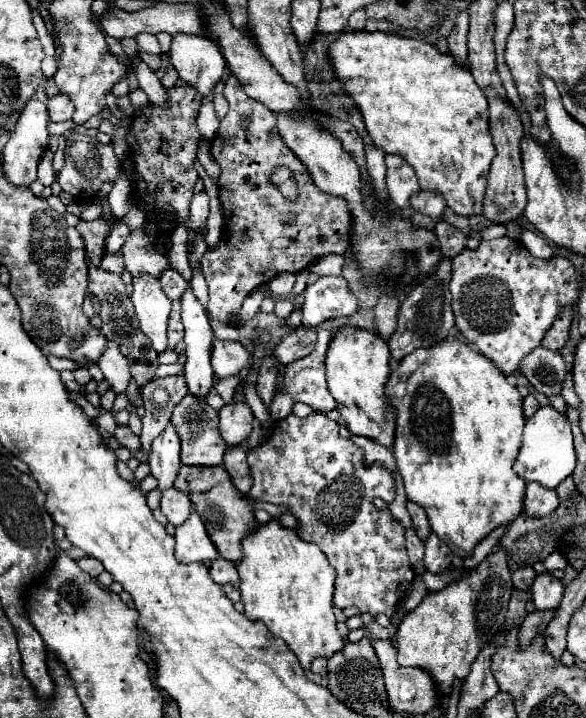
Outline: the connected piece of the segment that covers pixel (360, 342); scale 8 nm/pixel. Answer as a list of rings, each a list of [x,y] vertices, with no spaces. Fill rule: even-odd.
[[[341,326],[329,342],[325,358],[325,378],[337,410],[353,434],[367,436],[391,448],[395,434],[395,414],[389,410],[389,400],[383,392],[389,376],[389,346],[377,332],[353,326]]]

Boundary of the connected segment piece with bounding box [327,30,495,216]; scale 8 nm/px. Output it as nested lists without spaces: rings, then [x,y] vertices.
[[[343,32],[329,44],[327,56],[335,78],[359,108],[373,144],[385,154],[401,156],[413,166],[421,188],[439,192],[455,214],[481,214],[495,146],[489,136],[487,98],[471,72],[455,64],[451,56],[441,54],[433,44],[387,32]]]

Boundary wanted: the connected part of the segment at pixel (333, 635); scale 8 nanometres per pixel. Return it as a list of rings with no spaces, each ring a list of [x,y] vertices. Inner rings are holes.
[[[277,518],[247,534],[241,542],[243,558],[237,562],[241,576],[239,592],[245,604],[245,616],[261,620],[269,632],[291,648],[301,666],[309,670],[315,656],[329,658],[343,648],[343,638],[335,628],[333,586],[335,568],[329,564],[321,548],[305,542],[297,530],[285,528]]]

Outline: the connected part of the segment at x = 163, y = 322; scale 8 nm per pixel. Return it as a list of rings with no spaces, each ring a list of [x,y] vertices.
[[[141,274],[133,278],[131,302],[139,318],[143,334],[151,340],[155,352],[163,352],[167,344],[167,320],[171,312],[171,300],[163,294],[155,276]]]

